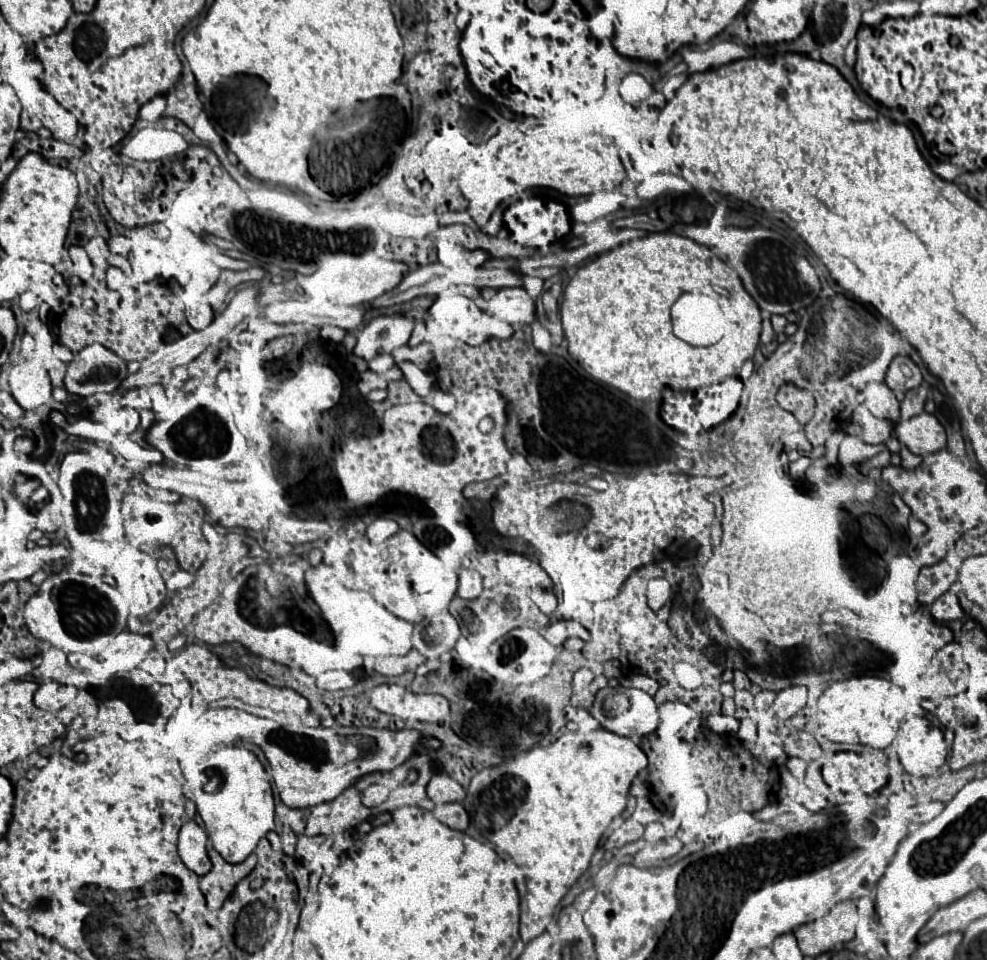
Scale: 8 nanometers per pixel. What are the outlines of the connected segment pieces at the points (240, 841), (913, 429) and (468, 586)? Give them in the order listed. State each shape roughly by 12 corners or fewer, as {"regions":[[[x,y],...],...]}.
{"regions":[[[227,745],[205,763],[197,813],[241,863],[275,829],[263,763]],[[927,411],[897,435],[917,455],[947,447],[945,427]],[[475,569],[459,575],[461,599],[477,599],[483,591],[481,575]]]}

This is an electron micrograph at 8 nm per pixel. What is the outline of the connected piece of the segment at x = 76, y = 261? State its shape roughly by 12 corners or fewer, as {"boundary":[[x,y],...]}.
{"boundary":[[69,247],[75,275],[89,281],[93,267],[83,247]]}

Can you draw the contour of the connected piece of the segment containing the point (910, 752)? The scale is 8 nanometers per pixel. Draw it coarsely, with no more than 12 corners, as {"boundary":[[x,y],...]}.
{"boundary":[[925,717],[905,721],[893,745],[913,777],[947,761],[945,735]]}

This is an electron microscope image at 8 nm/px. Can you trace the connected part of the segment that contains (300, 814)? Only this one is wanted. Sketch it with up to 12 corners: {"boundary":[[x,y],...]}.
{"boundary":[[291,809],[287,823],[295,835],[305,831],[309,809]]}

